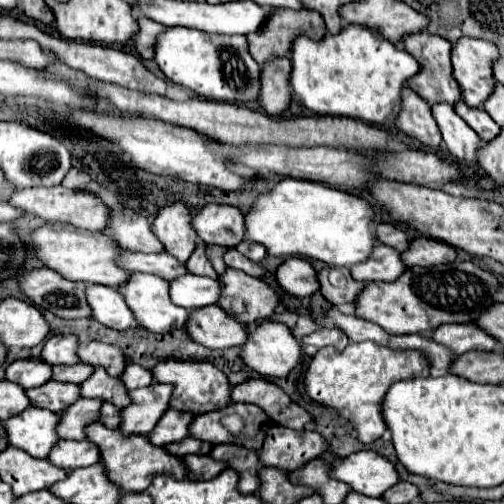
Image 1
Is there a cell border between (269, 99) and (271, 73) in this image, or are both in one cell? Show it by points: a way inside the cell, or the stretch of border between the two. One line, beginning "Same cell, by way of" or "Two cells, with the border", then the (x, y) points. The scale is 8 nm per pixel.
Same cell, by way of (268, 96)

